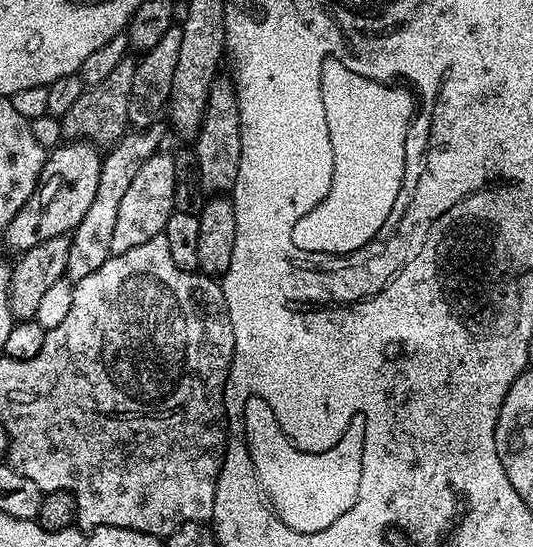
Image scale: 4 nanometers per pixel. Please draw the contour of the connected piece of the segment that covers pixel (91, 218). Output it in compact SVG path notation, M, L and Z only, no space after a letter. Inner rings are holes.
M156 124L146 128L135 128L123 135L114 146L110 147L101 158L101 176L97 180L97 192L93 192L93 204L89 204L89 212L81 216L81 224L72 230L69 237L69 264L66 277L72 283L81 281L89 272L97 272L101 264L110 258L113 244L113 228L117 225L117 207L125 197L129 184L133 184L141 164L152 158L163 142L162 125Z

